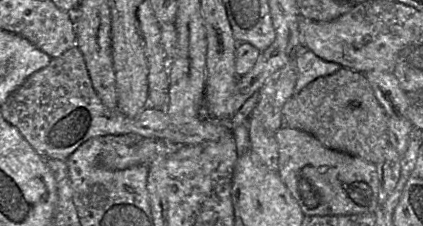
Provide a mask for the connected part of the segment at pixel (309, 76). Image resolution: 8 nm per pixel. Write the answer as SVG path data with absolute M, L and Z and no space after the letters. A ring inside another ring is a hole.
M306 48L295 57L295 61L298 67L298 78L294 87L294 95L300 93L317 78L331 75L342 68L337 63L319 58Z

